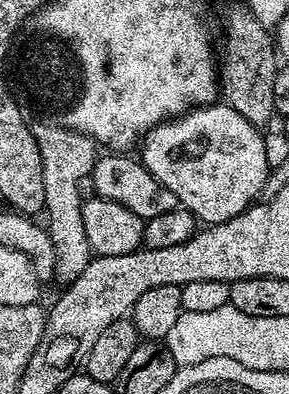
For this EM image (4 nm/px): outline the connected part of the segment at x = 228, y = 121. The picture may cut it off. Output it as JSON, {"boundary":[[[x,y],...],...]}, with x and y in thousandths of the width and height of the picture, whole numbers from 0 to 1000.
{"boundary":[[[785,259],[671,274],[633,294],[519,327],[491,358],[478,404],[561,475],[602,492],[612,520],[654,528],[706,574],[782,563],[889,515],[934,434],[920,411],[913,335],[889,317],[851,310],[851,299],[837,299],[837,289],[824,289],[824,279],[799,274]]]}

